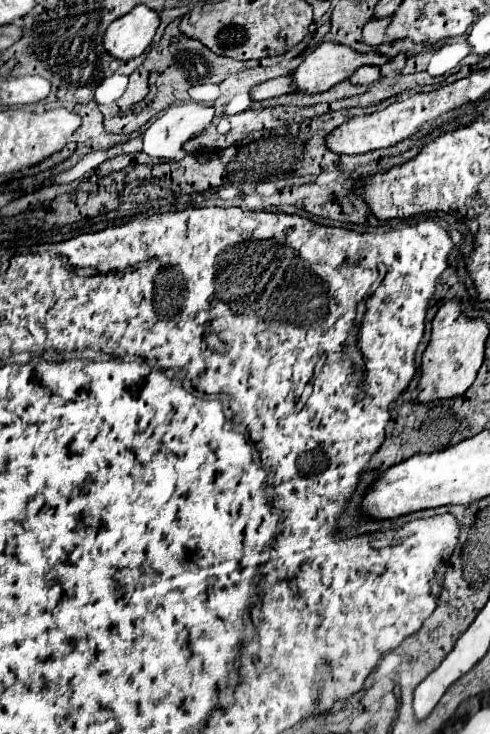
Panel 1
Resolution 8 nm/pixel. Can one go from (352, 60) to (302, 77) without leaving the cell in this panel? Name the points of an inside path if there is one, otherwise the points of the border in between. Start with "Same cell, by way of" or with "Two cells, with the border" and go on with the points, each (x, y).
Same cell, by way of (327, 69)

